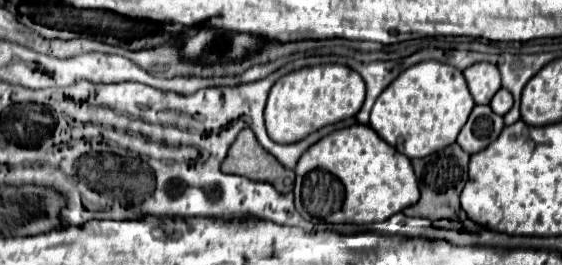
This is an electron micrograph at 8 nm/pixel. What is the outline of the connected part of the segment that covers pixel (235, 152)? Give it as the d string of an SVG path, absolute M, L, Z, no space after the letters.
M243 129L233 141L225 161L221 163L223 173L241 175L251 181L271 183L279 193L293 191L295 173L285 169L273 155L269 155L257 141L251 129Z

